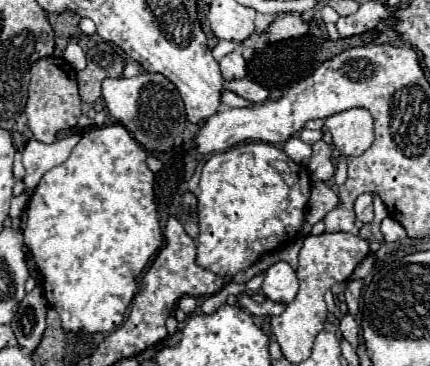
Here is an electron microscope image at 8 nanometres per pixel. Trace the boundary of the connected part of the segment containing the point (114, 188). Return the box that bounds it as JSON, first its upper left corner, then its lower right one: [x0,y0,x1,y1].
[23,125,165,331]

